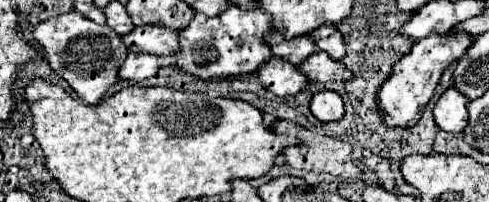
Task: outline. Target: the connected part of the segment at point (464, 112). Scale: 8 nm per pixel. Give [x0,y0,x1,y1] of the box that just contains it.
[434,86,468,132]

